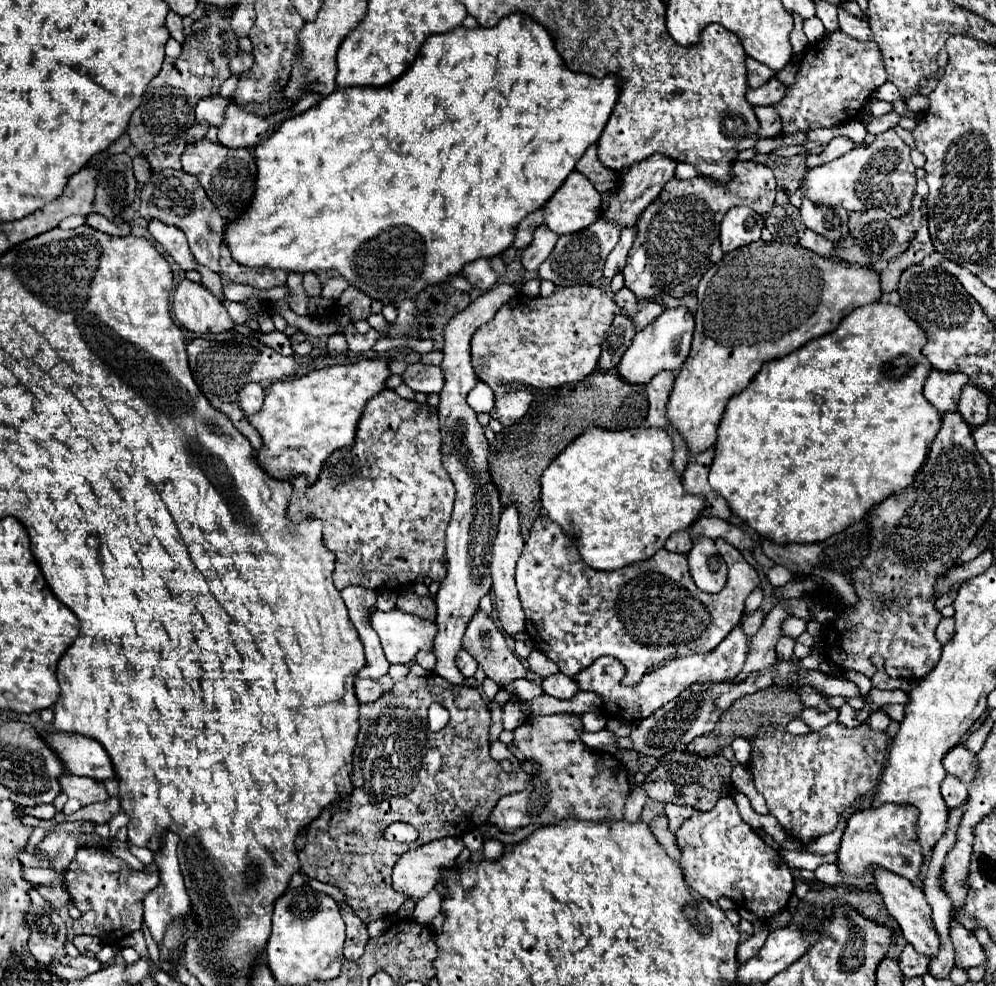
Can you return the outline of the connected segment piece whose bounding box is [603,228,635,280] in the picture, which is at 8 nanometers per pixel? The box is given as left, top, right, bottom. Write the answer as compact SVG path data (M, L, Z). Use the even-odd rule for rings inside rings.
M623 228L621 230L621 240L619 244L613 248L613 252L609 254L609 258L605 260L605 268L603 268L603 276L605 278L613 278L615 274L619 274L627 262L627 254L633 246L635 240L635 228Z

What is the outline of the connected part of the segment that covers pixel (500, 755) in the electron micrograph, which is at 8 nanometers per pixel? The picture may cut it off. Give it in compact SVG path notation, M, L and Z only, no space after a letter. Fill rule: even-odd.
M497 740L496 742L491 744L490 754L491 757L497 761L506 759L509 760L515 766L515 770L520 767L520 763L518 763L518 760L510 752L507 745L502 743L500 740Z

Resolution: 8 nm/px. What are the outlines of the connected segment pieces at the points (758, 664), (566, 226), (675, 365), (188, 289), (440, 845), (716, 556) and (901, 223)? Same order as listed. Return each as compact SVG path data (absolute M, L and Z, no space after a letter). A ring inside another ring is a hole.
M787 600L775 604L771 612L765 616L759 632L749 642L749 654L743 670L735 676L733 682L743 682L749 676L749 670L763 670L771 668L777 662L775 644L781 638L781 622L789 618L787 614Z
M571 172L545 204L545 224L559 236L585 230L601 214L601 194L579 172Z
M685 306L665 310L653 324L649 324L645 330L635 334L631 346L627 348L627 352L623 354L623 358L617 366L619 378L623 378L623 382L627 382L627 384L645 386L651 382L651 378L655 378L663 370L677 372L689 356L693 328L695 328L693 316Z
M183 280L173 296L173 312L175 318L179 320L179 324L195 334L221 334L221 332L229 332L233 330L235 322L229 318L227 308L201 284L195 284L191 280Z
M441 838L439 842L409 850L393 868L393 886L421 900L441 882L441 872L455 866L463 848L465 844L461 838Z
M699 536L687 554L687 564L695 586L703 592L719 592L727 582L727 564L711 538Z
M869 208L863 212L853 212L849 216L849 236L843 238L837 246L835 256L843 262L855 262L855 264L875 264L879 260L891 260L899 256L903 250L907 250L907 244L915 236L911 230L911 218L903 216L899 220L891 218L881 208Z

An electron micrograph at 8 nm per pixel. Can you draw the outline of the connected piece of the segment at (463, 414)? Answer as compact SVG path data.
M497 284L495 288L481 294L477 300L473 300L463 312L455 314L449 324L445 326L445 346L443 346L443 362L441 370L445 376L445 386L439 394L439 406L437 406L437 418L439 418L439 430L441 430L441 454L443 454L443 466L449 472L457 496L455 496L455 508L451 514L451 522L447 528L447 576L441 582L439 592L435 594L437 602L437 636L433 654L437 656L435 672L445 678L451 684L463 684L465 678L459 674L459 668L455 666L455 654L461 650L461 638L467 622L471 620L471 614L477 610L479 600L491 592L491 576L489 576L489 564L491 564L491 546L497 534L497 524L501 516L501 502L497 486L491 484L489 476L489 442L483 436L483 428L477 422L477 414L467 406L467 394L469 390L479 382L475 378L475 372L471 364L471 352L469 342L475 334L475 330L483 324L487 324L499 306L509 302L517 290L511 284Z

